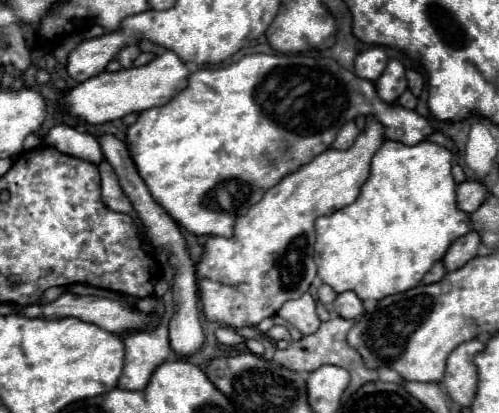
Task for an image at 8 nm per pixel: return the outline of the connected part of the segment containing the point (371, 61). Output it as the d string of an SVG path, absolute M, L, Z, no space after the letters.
M373 46L355 58L355 72L357 72L357 76L361 76L365 80L375 82L381 76L381 72L385 70L387 60L389 58L387 58L385 50L381 46Z

